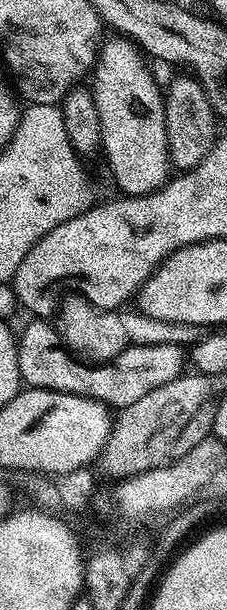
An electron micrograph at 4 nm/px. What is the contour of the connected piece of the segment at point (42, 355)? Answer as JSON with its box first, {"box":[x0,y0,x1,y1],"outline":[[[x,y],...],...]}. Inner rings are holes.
{"box":[17,319,184,411],"outline":[[[30,319],[17,334],[18,366],[23,382],[31,389],[51,389],[81,397],[91,397],[117,411],[136,403],[164,383],[182,376],[184,353],[176,345],[129,345],[105,363],[87,363],[62,344],[61,336],[46,319]]]}

